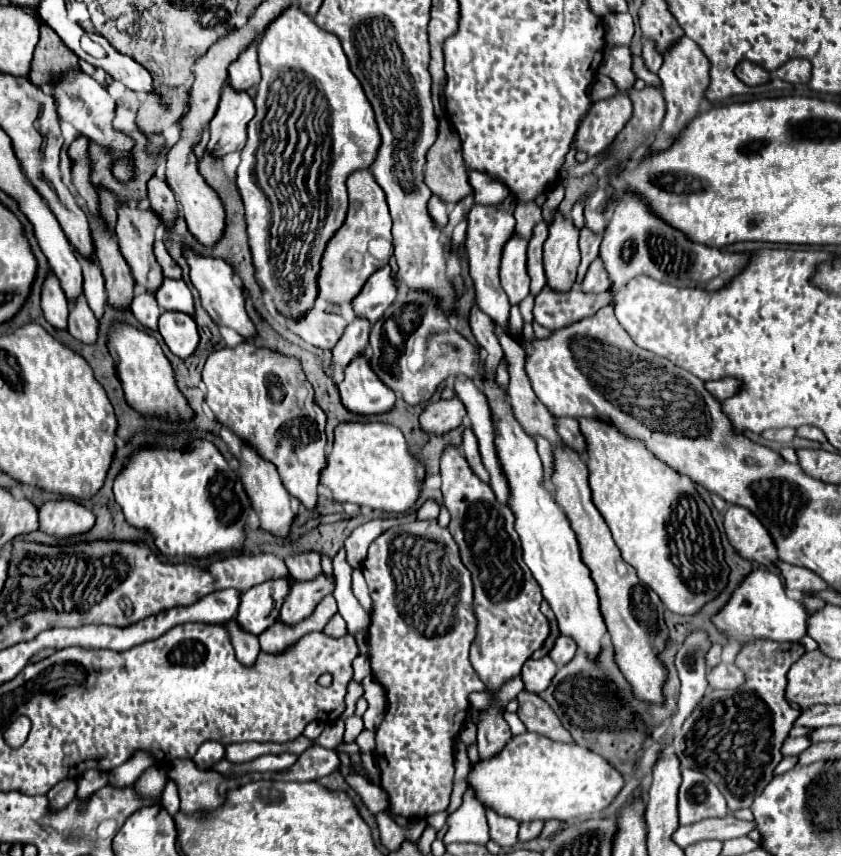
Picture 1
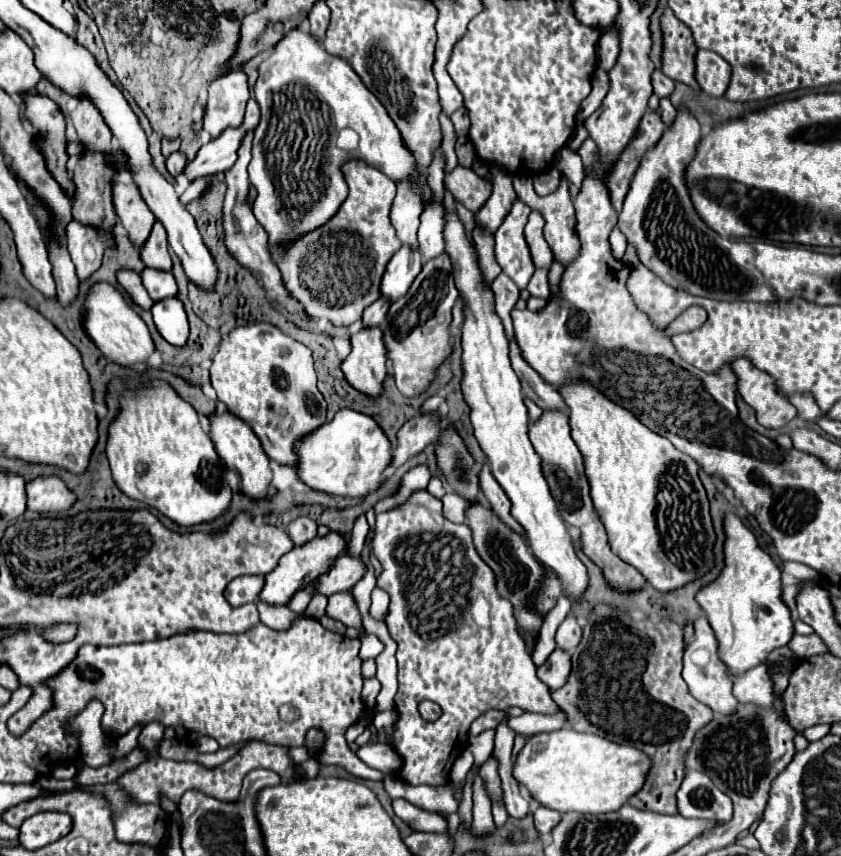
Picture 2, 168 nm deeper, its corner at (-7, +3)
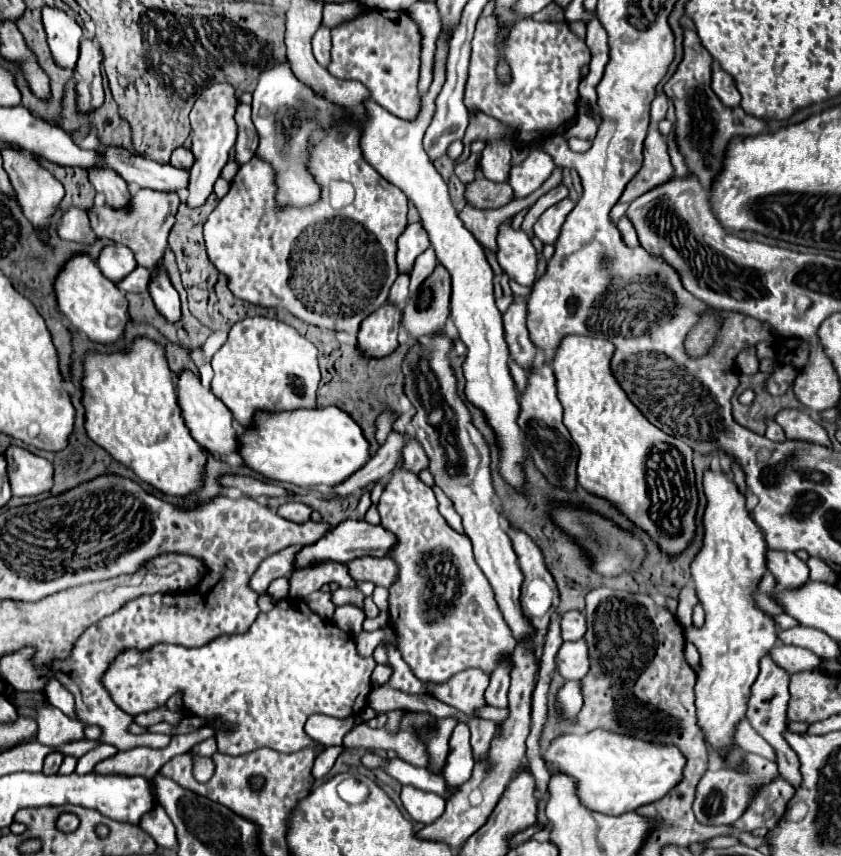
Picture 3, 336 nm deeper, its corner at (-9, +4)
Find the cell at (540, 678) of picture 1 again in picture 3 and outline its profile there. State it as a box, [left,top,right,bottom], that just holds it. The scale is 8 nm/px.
[556,641,588,681]

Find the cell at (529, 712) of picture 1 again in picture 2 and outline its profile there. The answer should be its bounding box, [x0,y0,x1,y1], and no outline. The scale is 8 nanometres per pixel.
[374,490,558,786]

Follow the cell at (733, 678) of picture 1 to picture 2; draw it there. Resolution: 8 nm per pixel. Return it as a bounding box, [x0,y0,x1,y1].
[732,664,776,708]

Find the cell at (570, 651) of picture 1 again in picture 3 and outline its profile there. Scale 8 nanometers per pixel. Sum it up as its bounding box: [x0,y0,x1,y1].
[562,611,586,641]

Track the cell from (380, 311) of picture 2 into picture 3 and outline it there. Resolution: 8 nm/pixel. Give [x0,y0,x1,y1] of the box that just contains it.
[388,275,408,309]

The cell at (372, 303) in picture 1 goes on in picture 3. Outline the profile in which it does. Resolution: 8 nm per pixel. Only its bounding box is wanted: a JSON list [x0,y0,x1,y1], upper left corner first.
[396,223,428,275]

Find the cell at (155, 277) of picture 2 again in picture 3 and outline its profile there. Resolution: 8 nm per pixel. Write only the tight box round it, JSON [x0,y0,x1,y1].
[118,267,154,293]

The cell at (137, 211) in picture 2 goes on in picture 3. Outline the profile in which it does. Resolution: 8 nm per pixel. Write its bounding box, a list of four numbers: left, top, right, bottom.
[90,169,132,209]

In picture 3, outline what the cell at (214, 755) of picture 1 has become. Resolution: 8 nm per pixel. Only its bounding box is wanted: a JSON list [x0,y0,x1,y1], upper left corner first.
[192,737,218,757]

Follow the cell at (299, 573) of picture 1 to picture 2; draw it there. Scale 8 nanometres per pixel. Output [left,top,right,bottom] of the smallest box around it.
[286,516,318,546]

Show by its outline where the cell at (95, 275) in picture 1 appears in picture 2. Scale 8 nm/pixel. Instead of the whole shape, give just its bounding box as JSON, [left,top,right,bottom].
[66,220,106,280]

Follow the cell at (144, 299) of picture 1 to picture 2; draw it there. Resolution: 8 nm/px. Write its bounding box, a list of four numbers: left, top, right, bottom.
[116,268,154,310]

